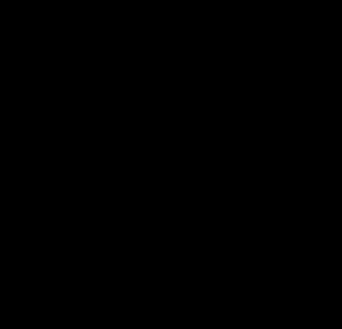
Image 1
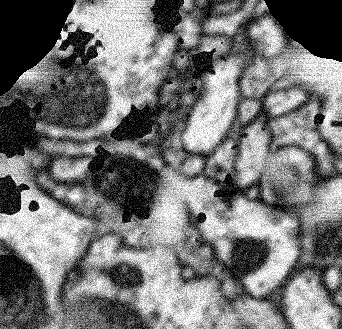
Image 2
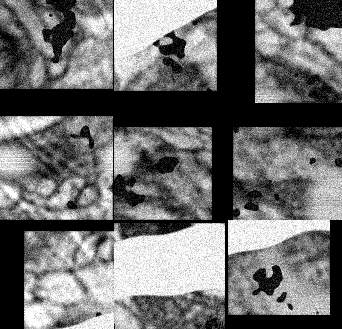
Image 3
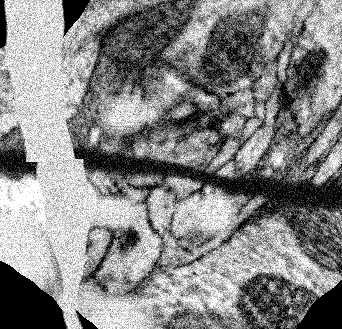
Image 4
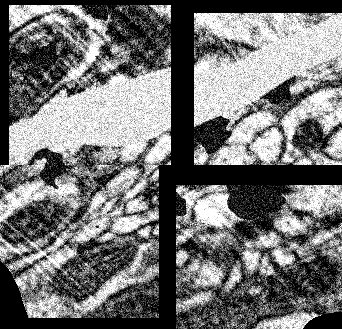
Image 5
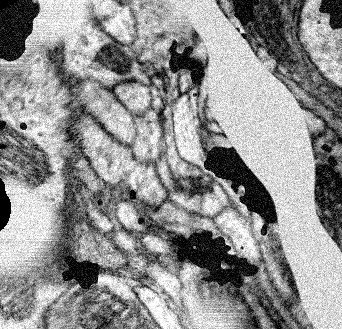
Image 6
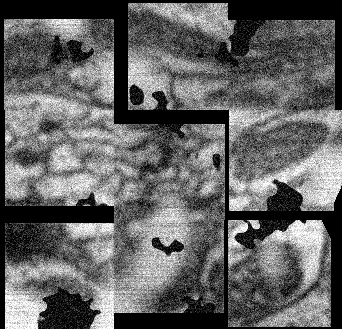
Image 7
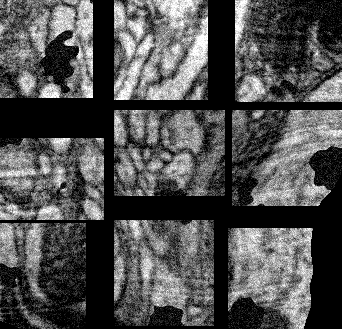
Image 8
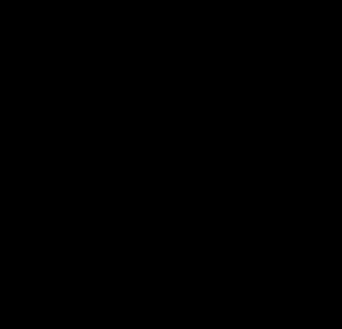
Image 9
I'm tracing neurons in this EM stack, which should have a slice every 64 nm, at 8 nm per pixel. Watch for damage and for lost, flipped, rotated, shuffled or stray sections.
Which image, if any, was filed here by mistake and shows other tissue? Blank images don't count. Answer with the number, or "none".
2

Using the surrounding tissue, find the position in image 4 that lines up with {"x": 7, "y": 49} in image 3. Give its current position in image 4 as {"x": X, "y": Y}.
{"x": 220, "y": 61}

